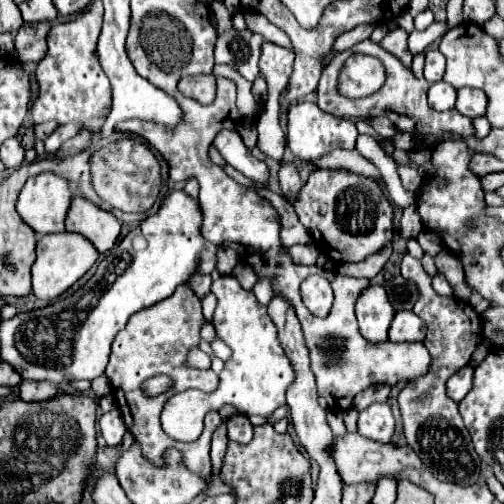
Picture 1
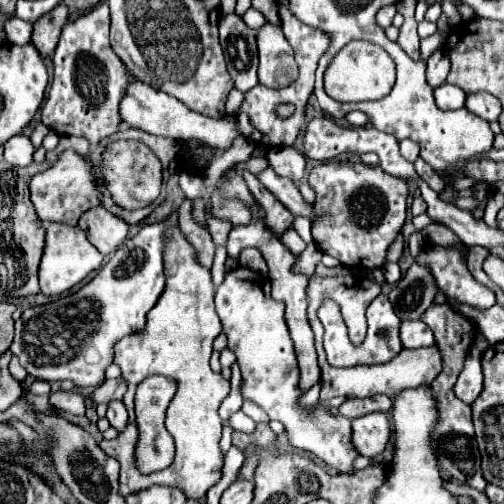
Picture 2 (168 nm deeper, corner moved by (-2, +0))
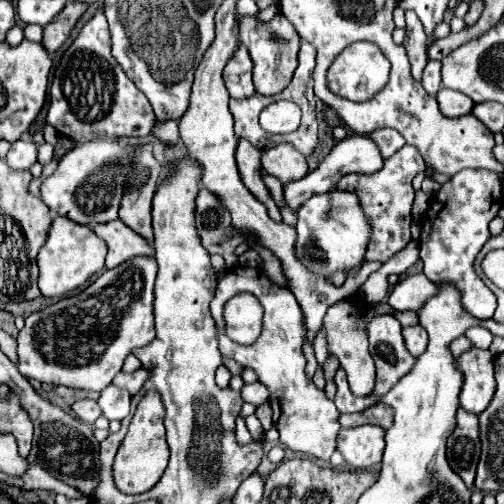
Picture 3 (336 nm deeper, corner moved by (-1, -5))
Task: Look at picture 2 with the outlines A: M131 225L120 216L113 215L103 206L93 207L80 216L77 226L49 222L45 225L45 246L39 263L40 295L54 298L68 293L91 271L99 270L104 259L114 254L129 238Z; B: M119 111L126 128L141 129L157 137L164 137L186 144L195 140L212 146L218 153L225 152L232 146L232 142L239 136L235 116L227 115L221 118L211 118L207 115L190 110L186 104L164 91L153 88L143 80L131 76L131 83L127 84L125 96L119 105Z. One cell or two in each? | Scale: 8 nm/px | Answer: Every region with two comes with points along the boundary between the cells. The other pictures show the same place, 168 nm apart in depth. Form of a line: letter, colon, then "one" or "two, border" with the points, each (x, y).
A: two, border (77, 226), (83, 230), (86, 238), (104, 258)
B: one

